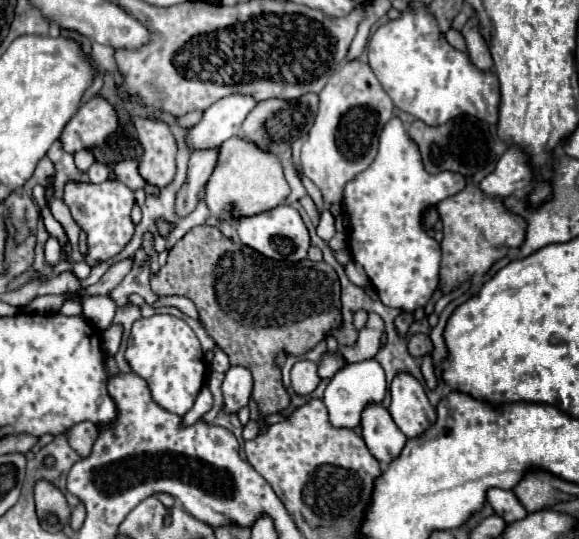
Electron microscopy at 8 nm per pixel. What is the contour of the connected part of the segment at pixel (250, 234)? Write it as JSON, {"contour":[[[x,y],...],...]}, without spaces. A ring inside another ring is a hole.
{"contour":[[[282,203],[270,211],[250,215],[250,217],[234,215],[234,217],[230,217],[230,225],[244,245],[248,245],[248,247],[256,249],[258,253],[262,253],[270,259],[276,259],[276,261],[284,261],[284,259],[302,261],[310,247],[310,235],[308,235],[308,229],[306,229],[300,213],[286,203]]]}

